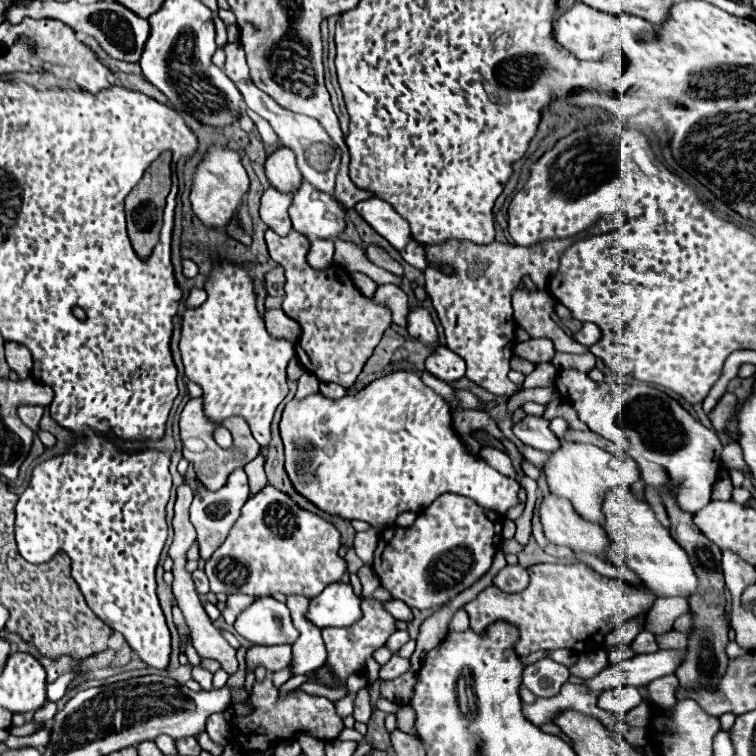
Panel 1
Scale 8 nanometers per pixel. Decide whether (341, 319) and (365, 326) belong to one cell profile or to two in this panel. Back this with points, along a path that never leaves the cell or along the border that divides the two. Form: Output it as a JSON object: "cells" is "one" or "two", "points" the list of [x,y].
{"cells":"one","points":[[359,320]]}

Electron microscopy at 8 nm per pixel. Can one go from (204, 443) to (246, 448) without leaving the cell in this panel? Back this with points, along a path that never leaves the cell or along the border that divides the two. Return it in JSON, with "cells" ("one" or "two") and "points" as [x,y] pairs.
{"cells":"one","points":[[228,454]]}

